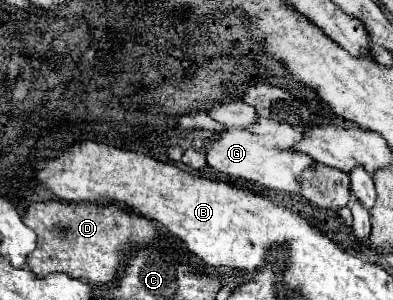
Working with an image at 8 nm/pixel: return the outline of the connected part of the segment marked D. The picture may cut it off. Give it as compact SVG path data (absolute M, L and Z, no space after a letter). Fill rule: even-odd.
M40 202L30 204L22 220L38 234L38 246L28 256L28 268L36 276L66 272L72 278L92 284L116 280L124 262L124 250L144 246L144 242L154 242L156 238L156 226L150 220L124 212L114 204Z

